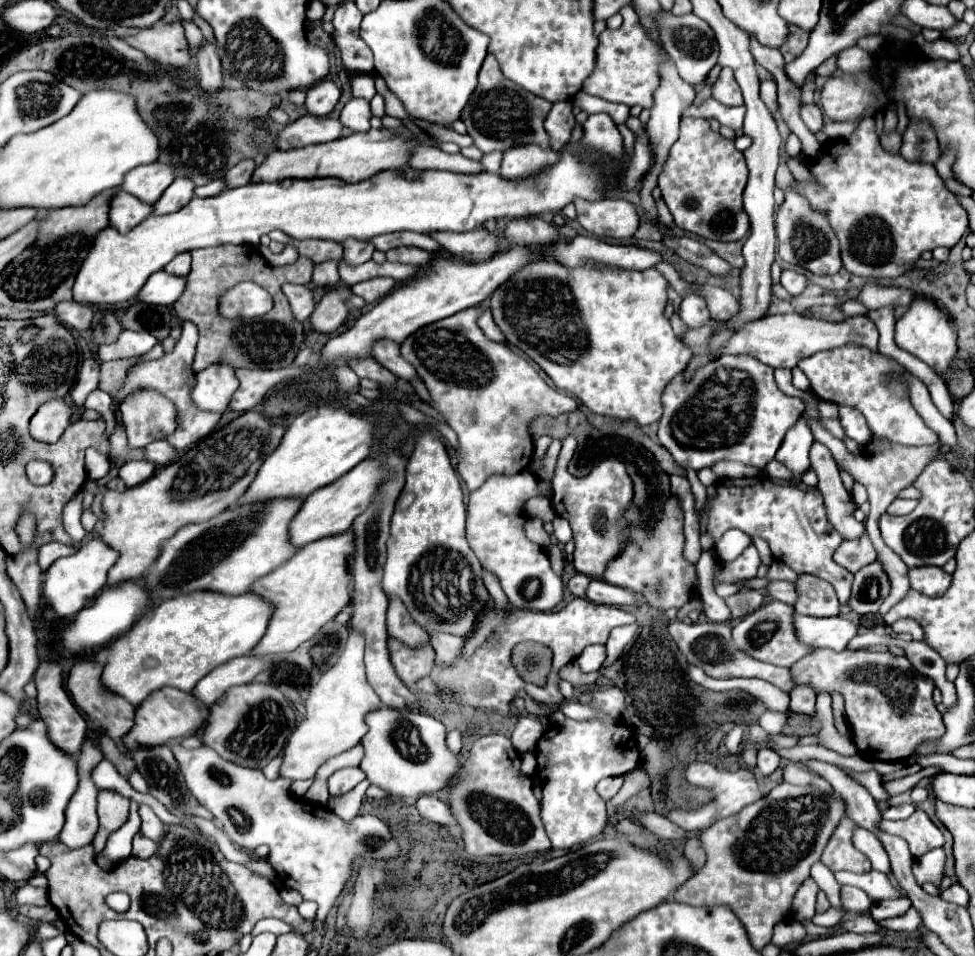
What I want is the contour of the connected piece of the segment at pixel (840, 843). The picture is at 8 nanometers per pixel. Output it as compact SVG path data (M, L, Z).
M850 820L850 824L838 824L834 834L830 836L824 852L822 862L832 870L850 870L856 874L864 874L870 870L870 860L864 858L862 852L858 852L852 844L852 830L856 824Z

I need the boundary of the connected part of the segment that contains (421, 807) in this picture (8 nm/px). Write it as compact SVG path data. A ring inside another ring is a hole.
M424 794L416 800L416 808L420 812L420 816L424 816L426 820L430 822L438 822L438 824L444 824L450 828L450 834L460 838L460 830L458 830L458 824L454 822L454 816L450 814L450 806L446 802L442 802L440 798L436 796L430 796L430 794Z

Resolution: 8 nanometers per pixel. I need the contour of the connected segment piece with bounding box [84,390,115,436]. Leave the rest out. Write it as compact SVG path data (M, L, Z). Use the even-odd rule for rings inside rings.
M94 390L94 392L86 398L86 404L84 404L86 410L92 408L92 410L98 410L98 412L102 414L102 418L107 426L105 431L107 436L110 436L113 433L115 427L115 416L111 410L112 403L113 399L111 396L108 396L106 392L102 392L102 390Z

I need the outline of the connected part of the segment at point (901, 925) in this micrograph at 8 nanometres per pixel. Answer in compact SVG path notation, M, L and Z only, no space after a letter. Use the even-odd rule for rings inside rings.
M910 908L904 916L882 920L882 924L884 924L884 928L888 928L888 930L898 930L898 932L918 932L918 930L922 928L922 916L918 914L918 910Z

